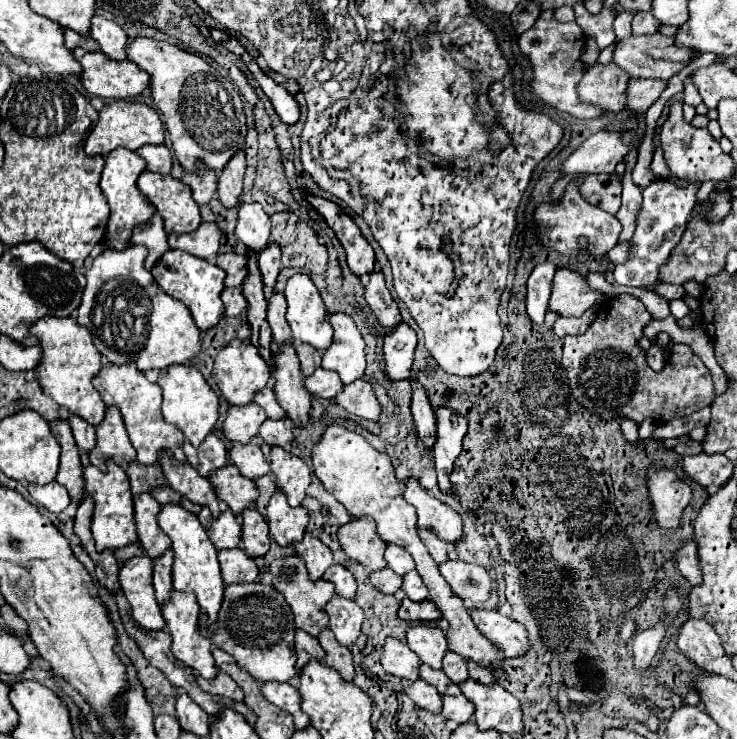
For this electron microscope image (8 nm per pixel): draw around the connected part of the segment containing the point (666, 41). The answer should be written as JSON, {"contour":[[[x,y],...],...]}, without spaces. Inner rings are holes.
{"contour":[[[652,34],[652,36],[628,36],[616,42],[614,52],[612,52],[612,64],[620,66],[624,72],[630,74],[630,78],[660,78],[668,80],[676,72],[684,68],[684,64],[676,62],[656,62],[648,56],[650,48],[664,48],[670,46],[672,38],[662,36],[662,34]]]}

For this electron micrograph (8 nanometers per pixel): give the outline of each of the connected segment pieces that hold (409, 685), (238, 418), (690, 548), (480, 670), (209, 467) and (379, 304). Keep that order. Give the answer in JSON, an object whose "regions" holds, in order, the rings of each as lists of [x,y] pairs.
{"regions":[[[[402,680],[402,688],[418,708],[430,710],[434,714],[440,712],[440,694],[436,688],[428,686],[428,682],[424,682],[424,680],[416,680],[416,682]]],[[[250,402],[246,406],[230,406],[226,420],[222,424],[224,436],[232,442],[248,442],[252,436],[258,434],[260,424],[266,420],[266,412]]],[[[694,540],[684,542],[676,552],[676,570],[690,582],[690,584],[700,584],[700,568],[698,568],[698,556],[694,550]]],[[[468,662],[468,672],[470,672],[470,678],[476,680],[476,682],[482,682],[482,684],[492,684],[494,682],[494,676],[488,668],[476,664],[476,662]]],[[[210,434],[198,448],[194,448],[190,442],[184,442],[182,450],[186,454],[188,464],[194,466],[200,476],[208,476],[212,470],[218,470],[228,464],[226,446],[214,434]]],[[[372,272],[368,276],[366,302],[368,302],[370,310],[374,312],[374,316],[378,318],[378,324],[384,330],[392,330],[402,320],[402,316],[398,312],[398,304],[394,302],[390,290],[384,284],[384,274],[382,272]]]]}

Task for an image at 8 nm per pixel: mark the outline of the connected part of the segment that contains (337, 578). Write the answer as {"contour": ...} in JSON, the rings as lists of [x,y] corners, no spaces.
{"contour":[[[334,564],[324,572],[324,578],[336,584],[336,594],[344,596],[344,598],[354,598],[356,594],[356,580],[352,576],[352,572],[346,566]]]}

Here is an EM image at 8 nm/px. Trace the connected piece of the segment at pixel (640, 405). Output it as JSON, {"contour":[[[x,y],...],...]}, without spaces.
{"contour":[[[620,294],[598,308],[596,320],[584,334],[564,338],[562,364],[572,396],[590,414],[602,420],[630,418],[638,424],[646,418],[666,422],[688,416],[714,400],[712,376],[690,346],[676,344],[660,372],[648,366],[646,350],[638,346],[638,340],[644,338],[644,326],[650,320],[652,314],[642,300],[632,294]]]}

